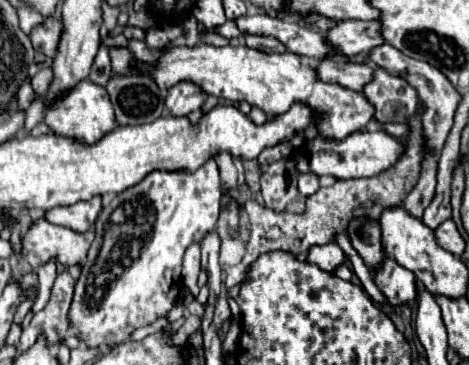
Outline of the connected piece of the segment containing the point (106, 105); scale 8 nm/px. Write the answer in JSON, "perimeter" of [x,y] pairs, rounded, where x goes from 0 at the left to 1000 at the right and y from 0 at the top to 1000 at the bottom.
{"perimeter":[[[173,219],[160,241],[151,241],[139,263],[122,268],[104,290],[96,290],[92,334],[126,373],[151,373],[173,384],[177,395],[203,395],[215,384],[228,362],[237,362],[249,334],[241,312],[241,290],[232,279],[232,263],[220,236],[198,230],[194,219]]]}

